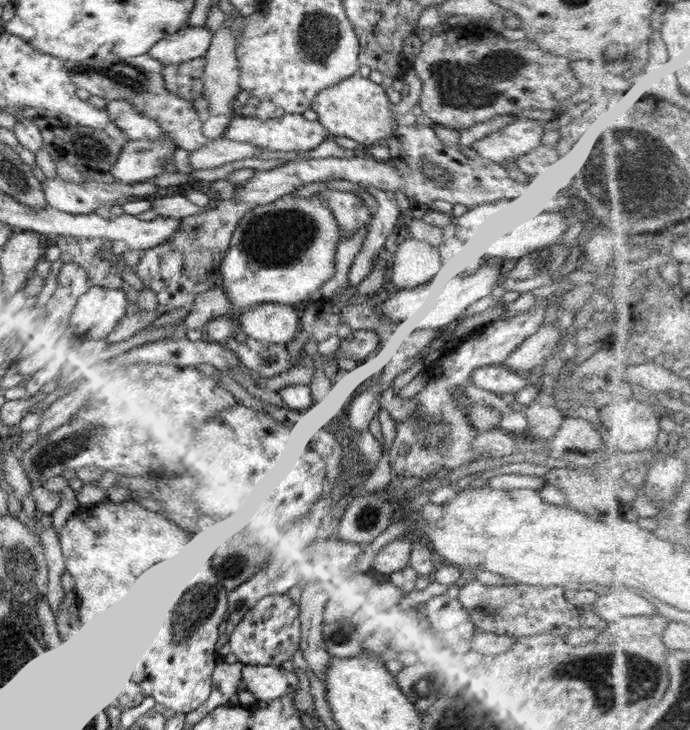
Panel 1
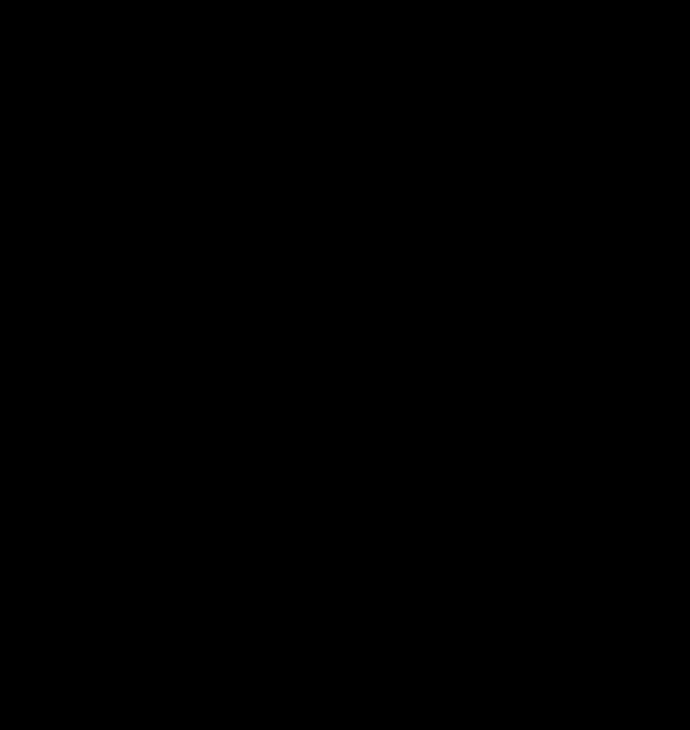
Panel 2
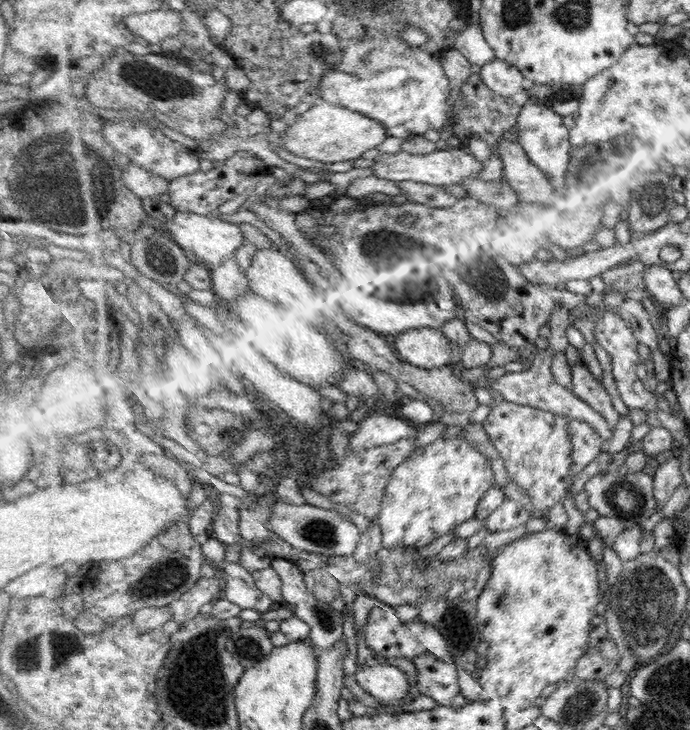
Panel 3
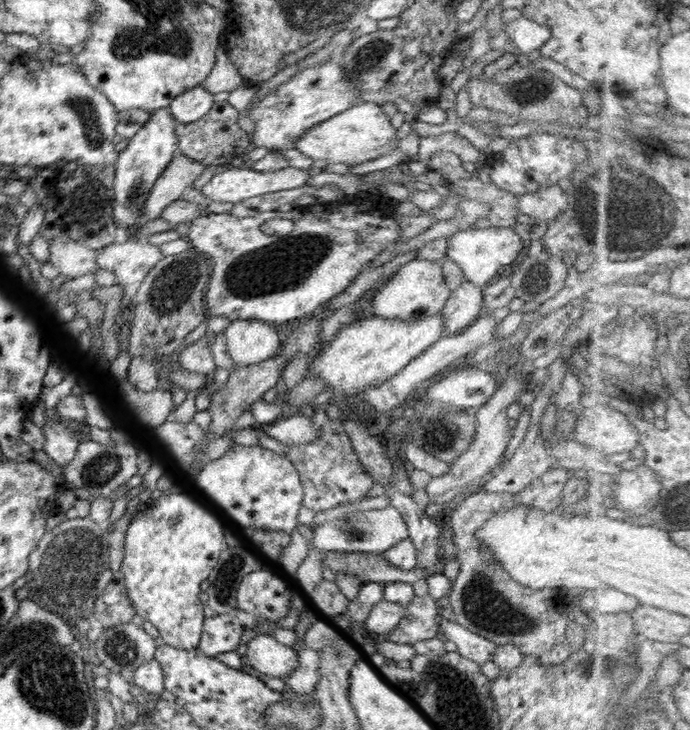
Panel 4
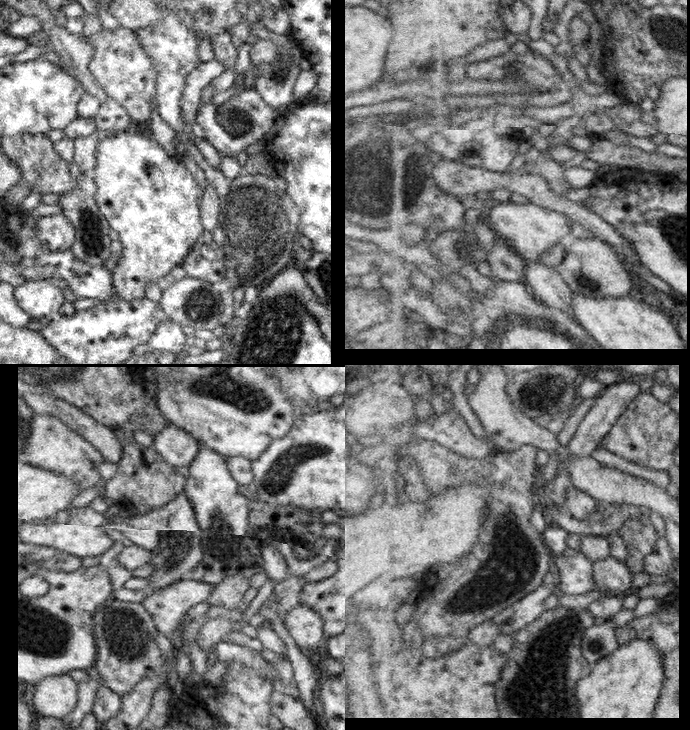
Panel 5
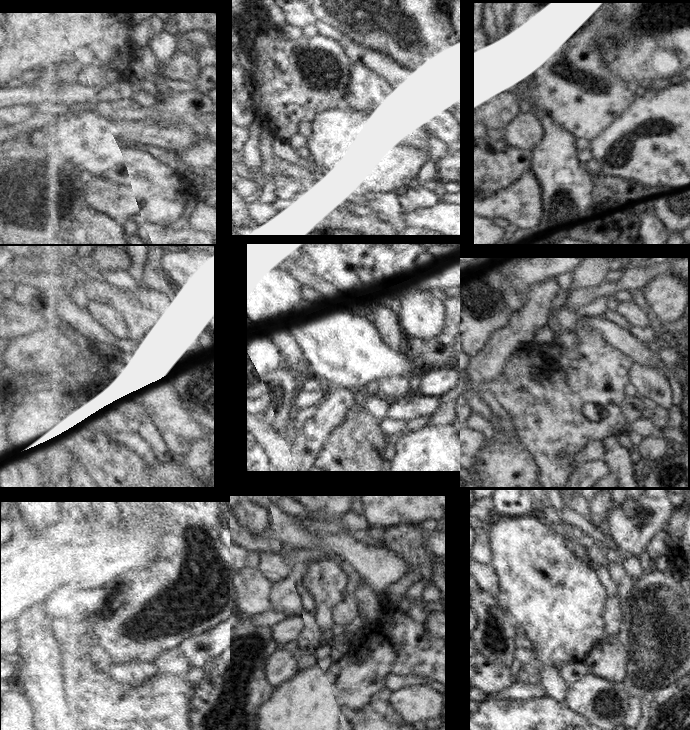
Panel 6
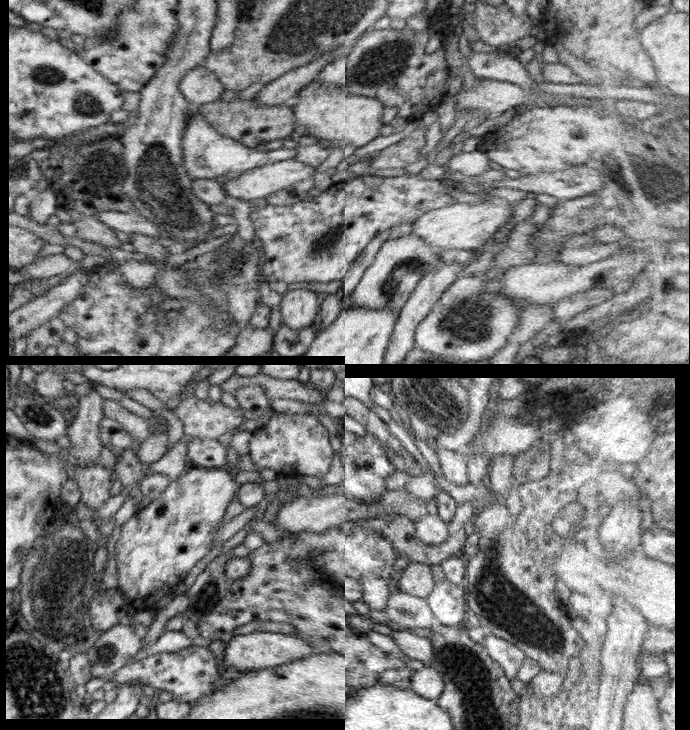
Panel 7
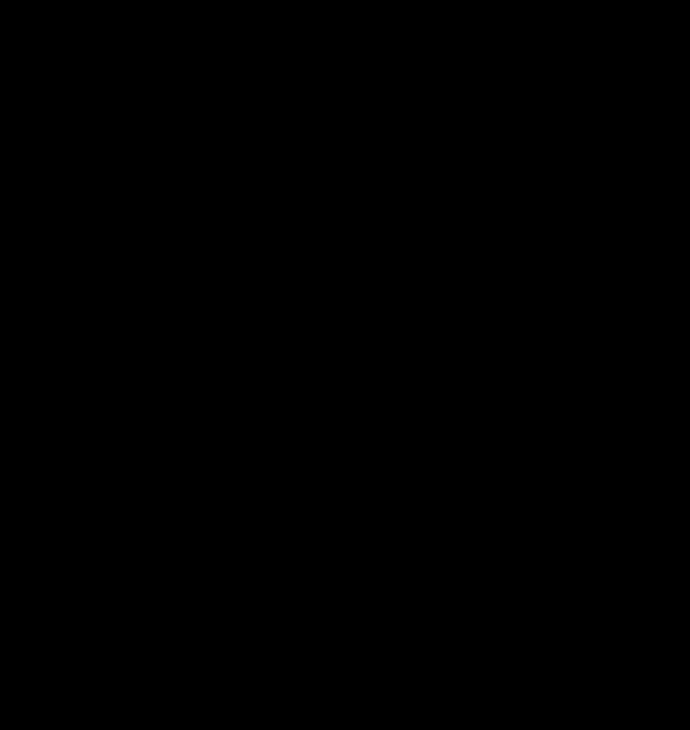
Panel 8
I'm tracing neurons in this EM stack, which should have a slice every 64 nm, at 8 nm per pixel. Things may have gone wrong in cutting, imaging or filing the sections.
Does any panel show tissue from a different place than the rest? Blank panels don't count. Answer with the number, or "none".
none

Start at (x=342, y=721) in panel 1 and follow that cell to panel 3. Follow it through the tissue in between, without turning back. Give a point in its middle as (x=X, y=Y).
(x=268, y=704)

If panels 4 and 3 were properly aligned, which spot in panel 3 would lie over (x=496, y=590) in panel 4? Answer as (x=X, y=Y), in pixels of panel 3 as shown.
(x=156, y=555)

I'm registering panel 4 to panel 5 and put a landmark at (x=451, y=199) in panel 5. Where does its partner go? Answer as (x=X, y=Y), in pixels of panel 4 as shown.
(x=551, y=229)

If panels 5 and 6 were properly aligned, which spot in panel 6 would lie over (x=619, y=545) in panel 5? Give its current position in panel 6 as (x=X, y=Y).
(x=309, y=596)

